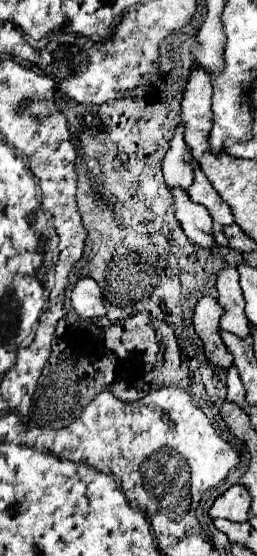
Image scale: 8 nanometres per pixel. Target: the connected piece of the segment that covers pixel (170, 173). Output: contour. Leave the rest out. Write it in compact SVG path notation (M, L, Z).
M180 124L162 160L162 172L168 188L174 188L174 186L188 188L194 180L194 166L196 166L196 160L192 158L192 152L184 142L184 124Z

